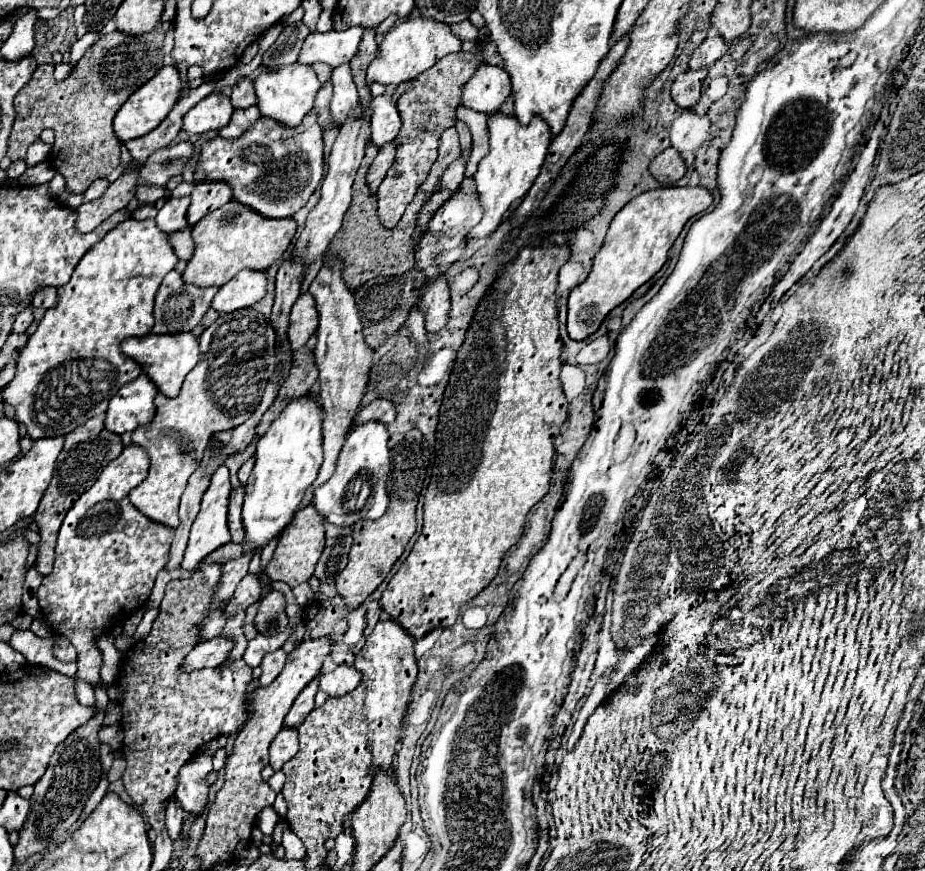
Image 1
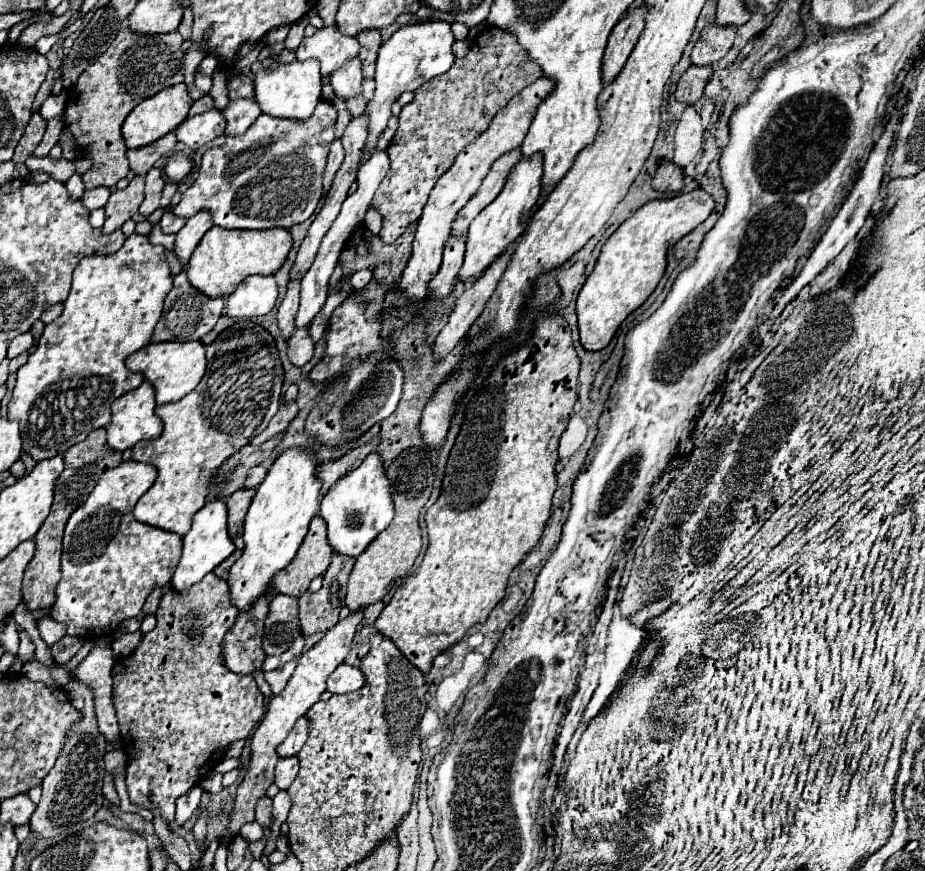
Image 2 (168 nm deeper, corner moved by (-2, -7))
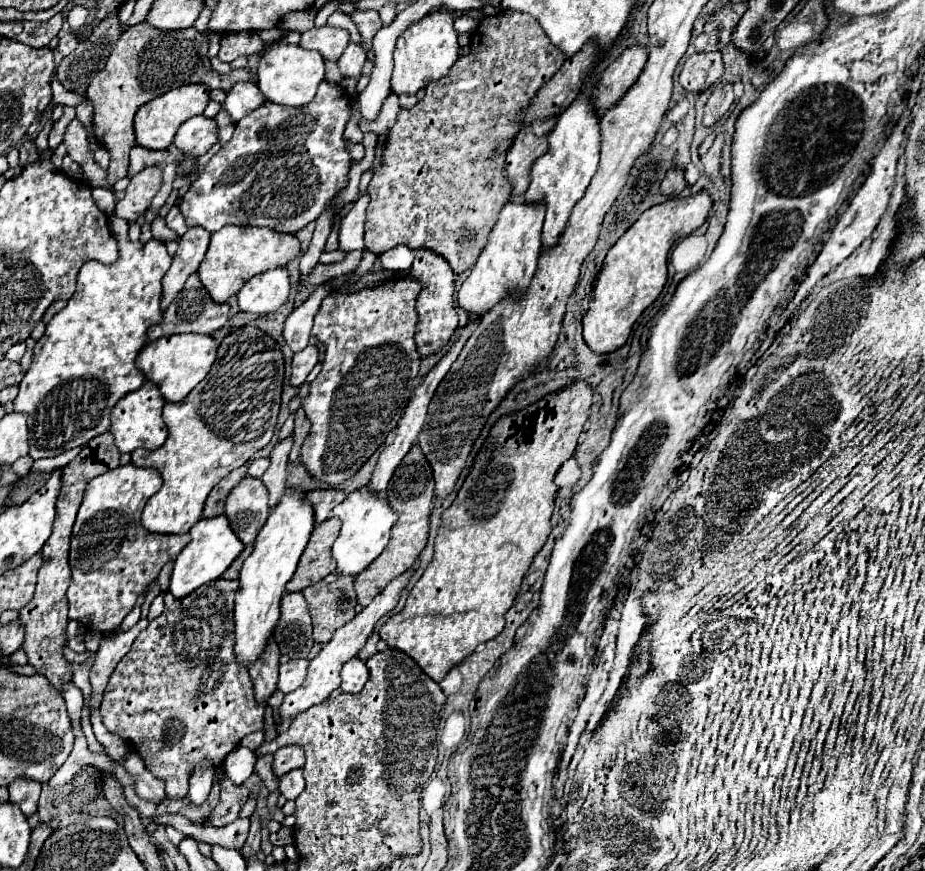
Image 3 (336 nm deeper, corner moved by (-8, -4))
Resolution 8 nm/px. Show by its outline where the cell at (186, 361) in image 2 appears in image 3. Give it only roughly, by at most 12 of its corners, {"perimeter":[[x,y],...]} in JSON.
{"perimeter":[[201,334],[147,342],[137,368],[167,402],[209,374],[217,342]]}

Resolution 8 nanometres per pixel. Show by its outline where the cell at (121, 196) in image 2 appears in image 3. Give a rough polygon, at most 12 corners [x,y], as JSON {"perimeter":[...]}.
{"perimeter":[[149,166],[131,178],[115,216],[135,222],[161,188],[163,170]]}

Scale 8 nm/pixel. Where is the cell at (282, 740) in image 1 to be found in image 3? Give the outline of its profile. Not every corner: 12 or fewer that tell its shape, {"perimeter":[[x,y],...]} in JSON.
{"perimeter":[[301,770],[279,780],[279,792],[295,800],[305,788]]}

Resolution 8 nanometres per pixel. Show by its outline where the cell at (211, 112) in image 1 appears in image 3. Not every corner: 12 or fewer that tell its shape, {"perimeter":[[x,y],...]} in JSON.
{"perimeter":[[193,116],[175,134],[175,146],[191,158],[217,142],[213,118]]}

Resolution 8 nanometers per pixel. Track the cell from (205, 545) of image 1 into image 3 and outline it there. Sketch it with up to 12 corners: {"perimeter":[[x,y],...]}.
{"perimeter":[[225,516],[201,518],[175,560],[169,592],[185,598],[243,552]]}

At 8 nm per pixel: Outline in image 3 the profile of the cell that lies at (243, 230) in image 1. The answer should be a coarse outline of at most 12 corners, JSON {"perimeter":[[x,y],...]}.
{"perimeter":[[223,226],[197,274],[223,304],[247,280],[287,266],[299,240]]}

